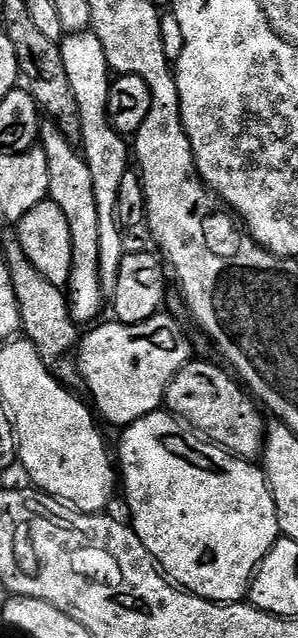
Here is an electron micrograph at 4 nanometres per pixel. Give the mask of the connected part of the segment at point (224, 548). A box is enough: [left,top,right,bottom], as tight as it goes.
[117,411,281,603]

